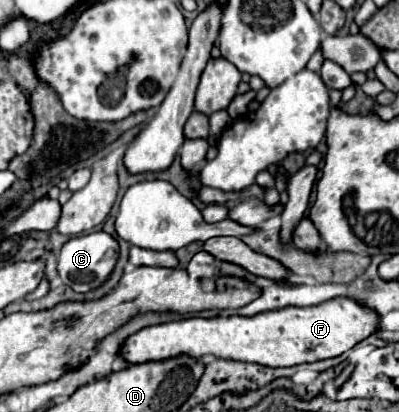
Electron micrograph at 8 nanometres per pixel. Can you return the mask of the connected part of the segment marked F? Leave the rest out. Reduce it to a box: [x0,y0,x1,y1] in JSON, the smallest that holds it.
[119,297,377,367]

